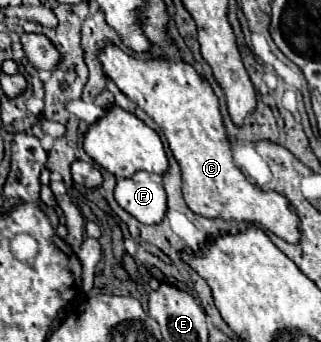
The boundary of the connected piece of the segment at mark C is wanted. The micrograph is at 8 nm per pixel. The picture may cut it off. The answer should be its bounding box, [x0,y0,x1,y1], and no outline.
[100,45,300,243]

